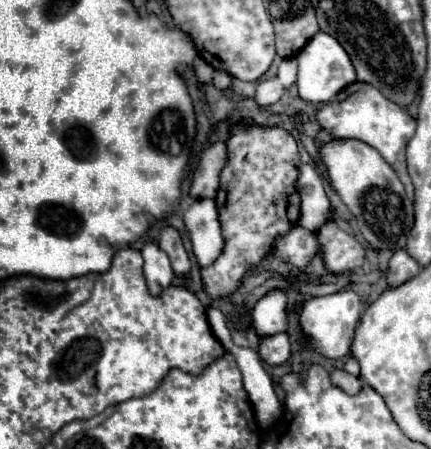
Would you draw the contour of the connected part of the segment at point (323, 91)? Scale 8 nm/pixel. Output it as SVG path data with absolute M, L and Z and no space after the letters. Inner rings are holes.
M325 32L315 34L311 42L297 54L299 60L299 76L297 76L297 88L299 96L307 102L331 102L333 96L337 96L345 86L355 82L355 68L351 64L349 54L343 50L335 38L331 38Z

